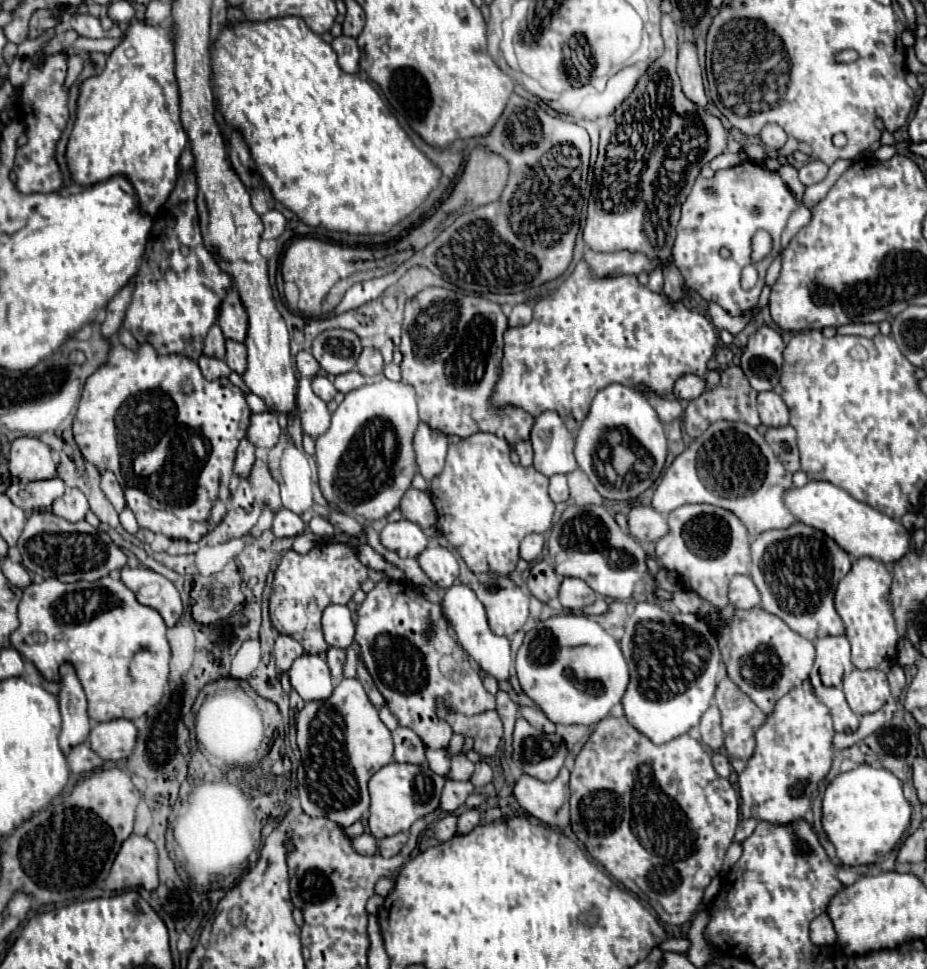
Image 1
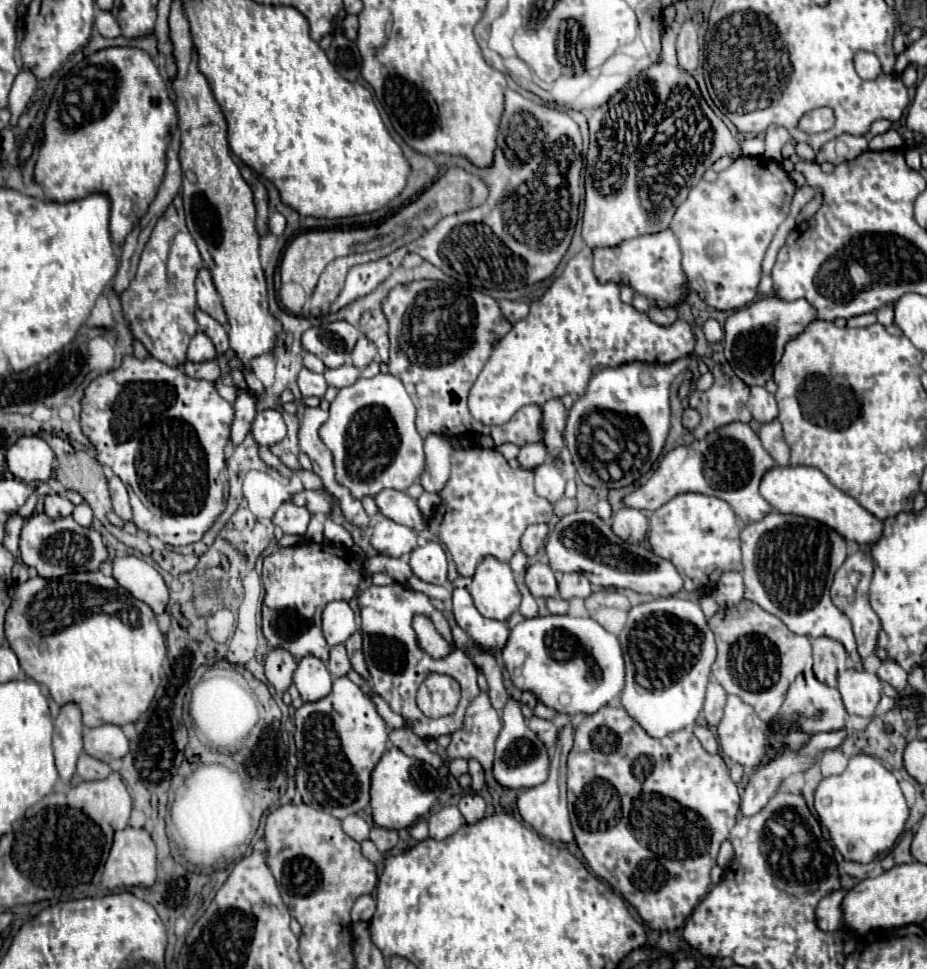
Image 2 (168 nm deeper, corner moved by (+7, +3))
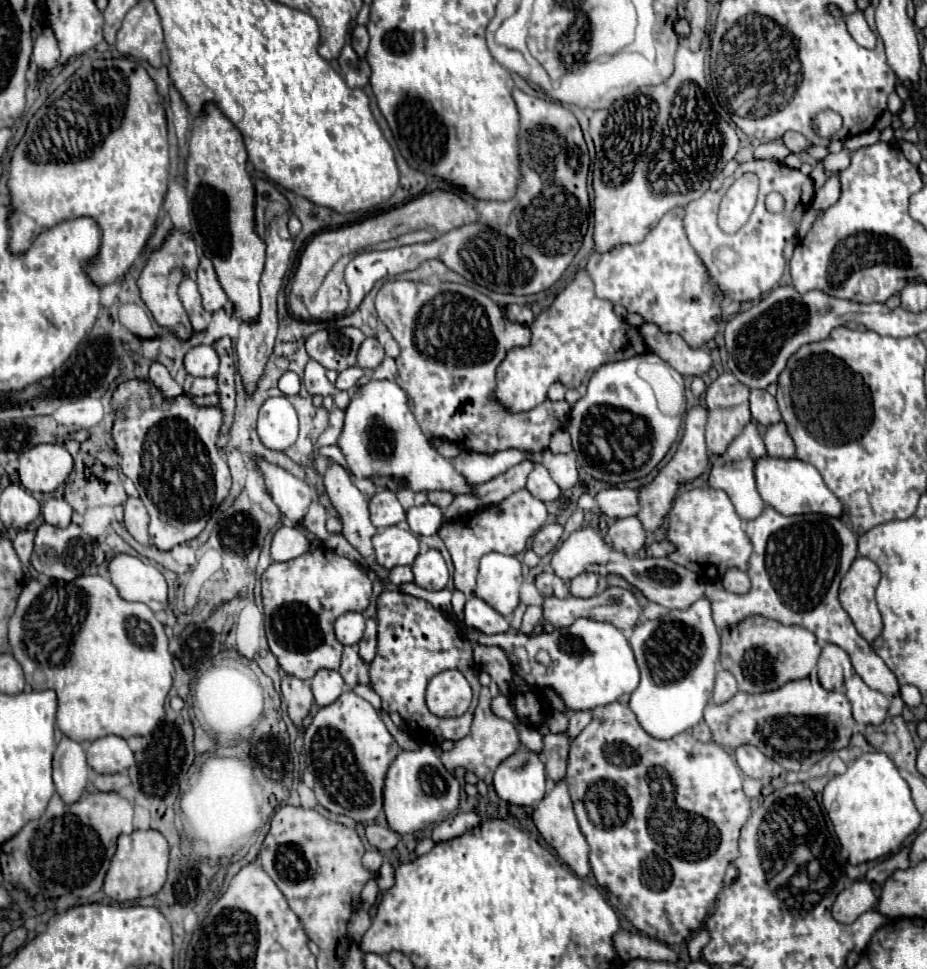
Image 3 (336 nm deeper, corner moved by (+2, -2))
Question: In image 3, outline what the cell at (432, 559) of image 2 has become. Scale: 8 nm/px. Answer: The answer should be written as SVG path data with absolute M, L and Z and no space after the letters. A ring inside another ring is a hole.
M428 549L420 553L412 565L412 573L414 573L414 583L428 591L444 589L450 577L446 561L436 549Z

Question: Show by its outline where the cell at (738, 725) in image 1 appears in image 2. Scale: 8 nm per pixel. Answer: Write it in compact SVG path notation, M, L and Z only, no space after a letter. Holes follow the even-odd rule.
M727 694L725 716L717 726L723 754L747 770L755 768L763 758L763 742L769 724L765 724L755 710L739 696Z

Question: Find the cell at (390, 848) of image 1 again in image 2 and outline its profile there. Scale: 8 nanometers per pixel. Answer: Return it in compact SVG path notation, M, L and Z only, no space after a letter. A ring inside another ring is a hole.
M375 826L373 830L371 830L371 842L377 846L377 850L379 852L391 852L393 848L395 848L395 844L397 844L397 840L399 840L399 836L397 836L397 832L395 830L387 830L387 828L379 828L379 826Z

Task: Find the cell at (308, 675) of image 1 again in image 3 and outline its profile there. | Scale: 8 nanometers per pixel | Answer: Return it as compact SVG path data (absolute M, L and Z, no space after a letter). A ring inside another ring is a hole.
M320 669L312 679L312 693L320 707L334 703L344 693L344 679L338 671Z

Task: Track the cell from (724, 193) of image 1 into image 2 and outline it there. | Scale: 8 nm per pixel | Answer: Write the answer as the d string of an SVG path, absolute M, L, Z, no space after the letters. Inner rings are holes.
M739 156L737 160L733 160L733 164L727 170L719 172L715 182L701 180L697 186L691 188L687 200L677 208L671 220L671 230L681 246L681 266L687 286L693 292L697 292L707 306L713 306L717 310L737 310L755 300L757 284L761 280L761 260L765 256L767 246L773 240L775 230L789 216L793 192L795 184L789 178L789 174L781 168L781 164L767 164L767 160L751 156Z

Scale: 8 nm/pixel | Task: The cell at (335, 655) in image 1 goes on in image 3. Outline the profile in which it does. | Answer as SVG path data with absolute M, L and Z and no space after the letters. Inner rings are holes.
M346 647L342 655L342 665L340 665L340 675L348 687L354 687L358 683L370 685L370 675L368 675L368 663L356 653L354 647Z

